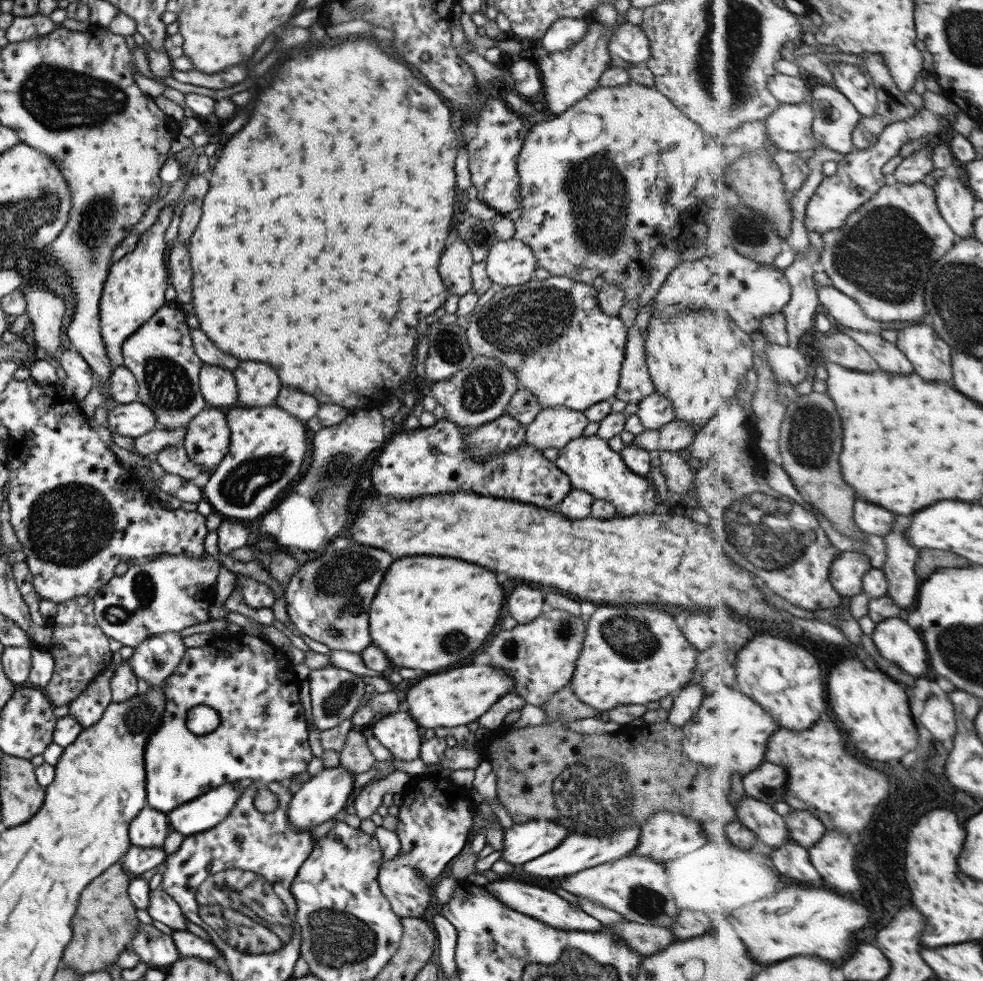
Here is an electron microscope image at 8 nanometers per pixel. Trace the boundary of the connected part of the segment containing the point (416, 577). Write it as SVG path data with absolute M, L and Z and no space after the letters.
M412 556L396 560L386 572L370 607L370 636L386 656L404 668L436 672L472 656L492 634L504 606L504 590L496 574L454 558Z

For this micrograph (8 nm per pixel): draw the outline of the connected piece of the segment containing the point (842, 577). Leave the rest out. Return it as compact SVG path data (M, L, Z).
M841 551L839 558L834 561L831 579L844 598L853 598L865 592L865 576L874 568L870 556L858 551Z

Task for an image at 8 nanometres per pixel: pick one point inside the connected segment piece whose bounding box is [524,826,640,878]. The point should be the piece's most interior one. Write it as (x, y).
(578, 852)

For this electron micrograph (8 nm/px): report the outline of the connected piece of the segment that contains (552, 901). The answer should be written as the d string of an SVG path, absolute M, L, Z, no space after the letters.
M499 879L488 883L485 889L492 896L496 896L496 900L502 900L503 904L509 909L527 914L536 920L540 920L540 922L546 922L552 928L560 928L560 930L580 930L584 932L596 932L603 928L603 924L599 920L588 916L578 906L574 906L570 902L558 902L558 894L548 892L544 888L538 888L538 886L530 886L530 884L516 882L516 880Z

